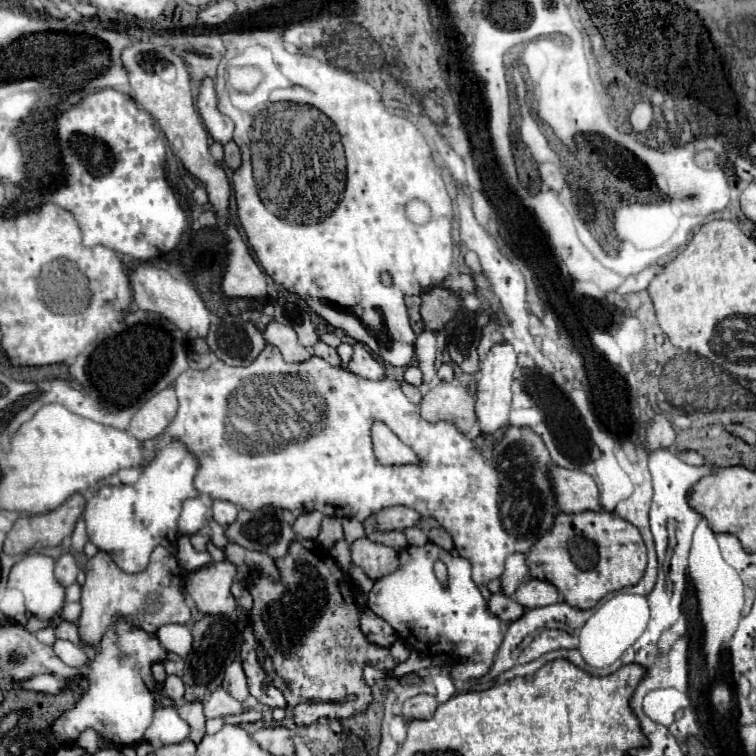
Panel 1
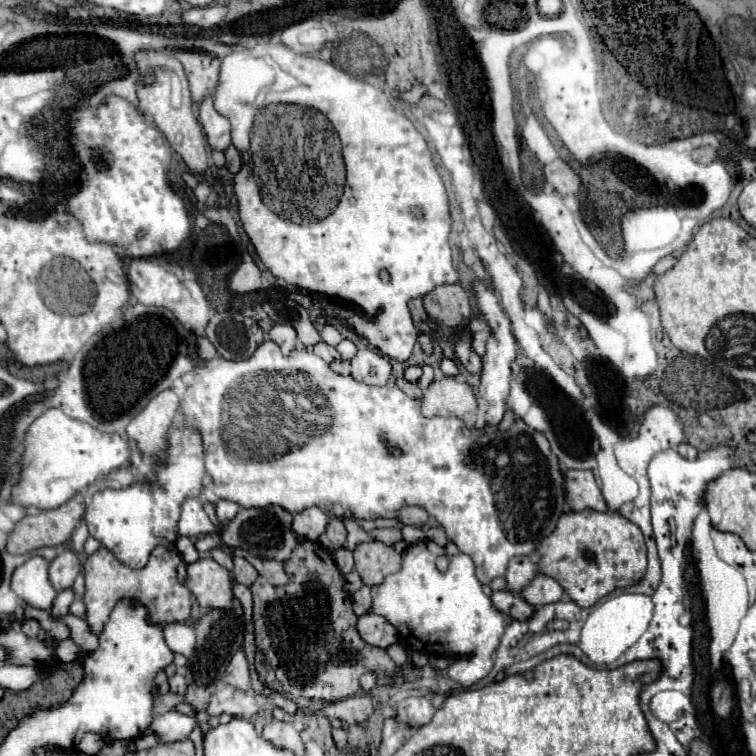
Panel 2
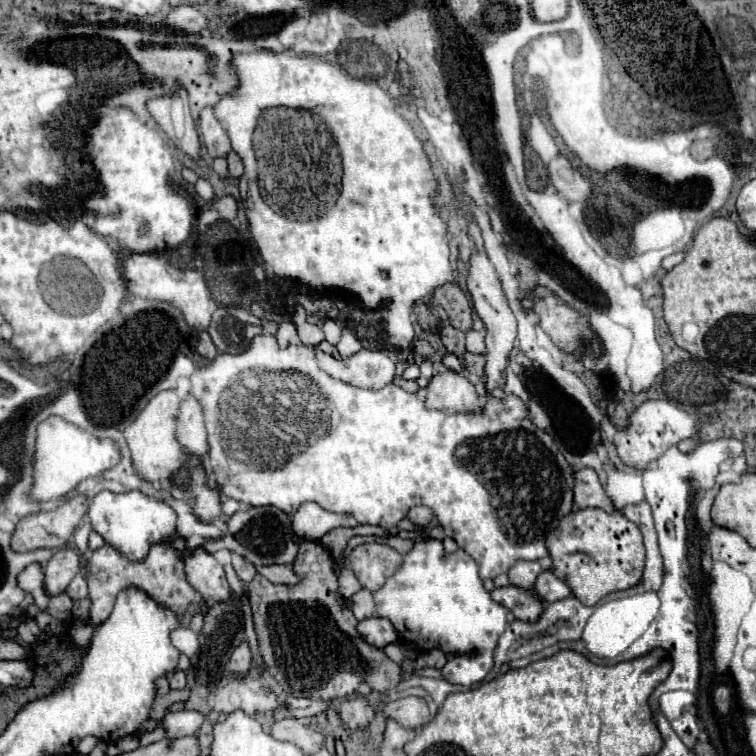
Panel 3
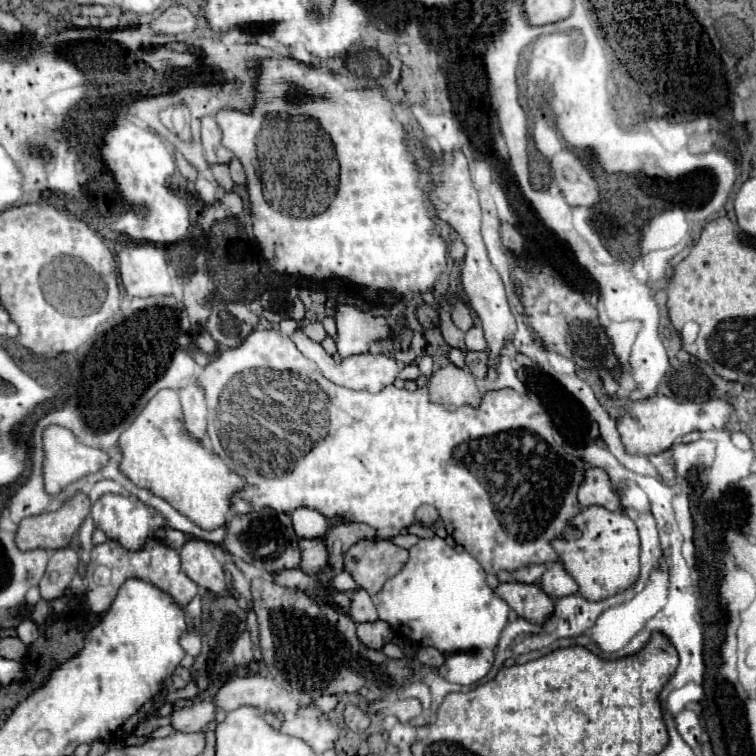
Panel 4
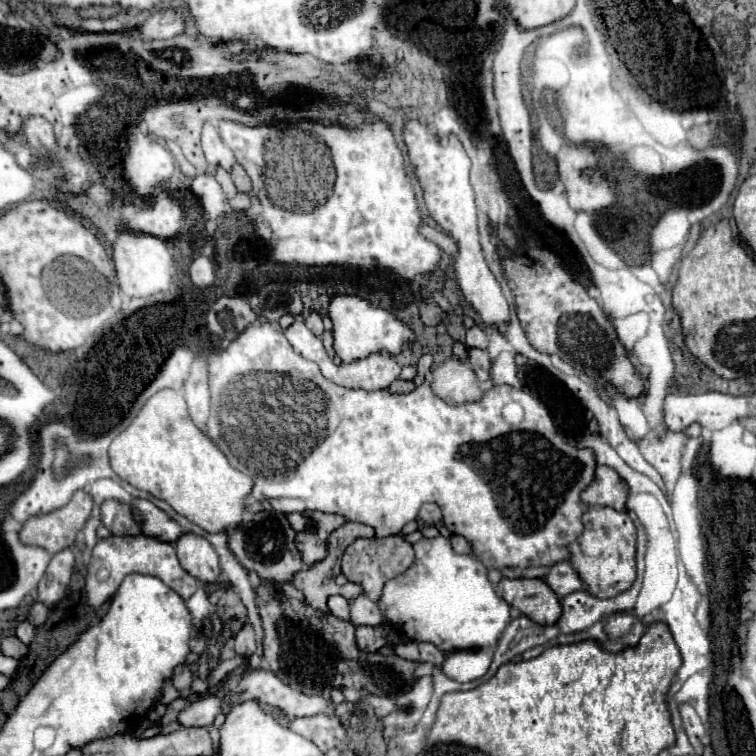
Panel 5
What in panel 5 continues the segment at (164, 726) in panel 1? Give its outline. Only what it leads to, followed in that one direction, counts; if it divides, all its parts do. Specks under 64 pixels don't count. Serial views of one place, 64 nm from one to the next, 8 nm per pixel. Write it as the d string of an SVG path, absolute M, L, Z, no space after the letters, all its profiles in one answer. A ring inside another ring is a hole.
M214 694L198 698L180 712L178 722L182 726L210 726L214 722L214 718L222 712L222 704L224 704L224 700Z

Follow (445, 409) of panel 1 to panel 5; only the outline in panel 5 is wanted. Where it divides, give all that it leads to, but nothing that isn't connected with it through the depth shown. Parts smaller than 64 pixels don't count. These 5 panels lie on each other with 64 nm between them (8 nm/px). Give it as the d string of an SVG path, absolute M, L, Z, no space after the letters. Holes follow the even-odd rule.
M456 356L448 358L444 364L432 370L432 390L438 398L448 404L476 402L482 396L478 378L468 362L458 360Z

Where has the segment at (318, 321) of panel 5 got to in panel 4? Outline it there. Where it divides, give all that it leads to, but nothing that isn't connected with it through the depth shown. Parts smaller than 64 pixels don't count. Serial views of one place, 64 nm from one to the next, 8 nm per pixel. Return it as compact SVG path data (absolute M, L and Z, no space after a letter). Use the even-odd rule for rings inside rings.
M308 322L308 324L304 324L304 332L312 338L312 340L316 340L316 342L320 342L320 340L324 340L324 336L326 336L326 332L324 332L324 326L322 326L322 322Z

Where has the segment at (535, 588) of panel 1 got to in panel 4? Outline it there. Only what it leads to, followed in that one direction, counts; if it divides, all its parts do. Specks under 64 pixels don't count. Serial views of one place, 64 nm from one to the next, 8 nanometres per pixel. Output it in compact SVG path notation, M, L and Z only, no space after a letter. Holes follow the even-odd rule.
M554 562L552 568L548 568L548 570L544 572L540 586L542 586L544 592L546 592L548 596L552 596L554 600L578 592L578 584L576 584L574 578L564 570L564 564L562 564L562 562Z

